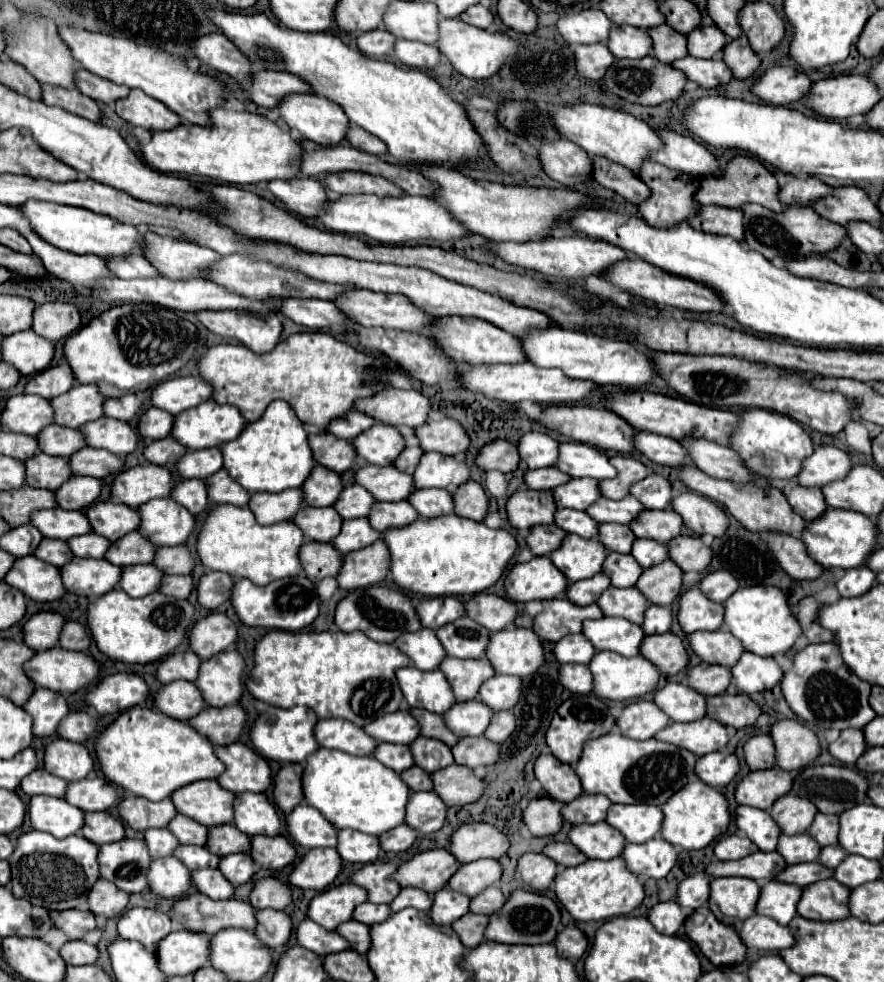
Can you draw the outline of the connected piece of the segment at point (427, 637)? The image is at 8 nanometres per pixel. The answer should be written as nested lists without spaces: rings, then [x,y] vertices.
[[[422,629],[422,631],[410,633],[410,635],[402,635],[402,639],[398,639],[396,647],[402,653],[406,653],[420,671],[438,669],[438,665],[446,657],[442,643],[438,641],[434,631],[430,631],[430,629]]]

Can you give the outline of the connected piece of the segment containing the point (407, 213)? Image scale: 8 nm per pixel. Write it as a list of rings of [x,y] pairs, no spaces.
[[[342,195],[334,201],[328,201],[318,217],[328,231],[346,233],[346,235],[364,235],[378,243],[410,243],[416,239],[438,239],[454,241],[468,235],[468,231],[456,221],[450,219],[450,213],[430,197],[402,195],[402,197],[378,197],[378,195]]]

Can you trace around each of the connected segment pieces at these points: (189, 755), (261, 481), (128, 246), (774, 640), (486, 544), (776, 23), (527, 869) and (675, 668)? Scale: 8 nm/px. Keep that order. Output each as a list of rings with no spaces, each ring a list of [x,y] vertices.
[[[132,707],[124,713],[118,715],[118,719],[106,727],[106,731],[100,735],[98,745],[96,745],[96,755],[102,765],[102,773],[106,775],[108,781],[120,785],[122,789],[146,797],[150,801],[162,801],[170,797],[174,791],[180,787],[186,787],[194,781],[202,779],[218,779],[218,775],[224,773],[224,763],[214,755],[214,743],[200,735],[190,723],[186,721],[176,721],[160,711],[148,709],[148,707]]]
[[[284,401],[270,403],[262,419],[248,423],[246,431],[238,435],[238,439],[222,445],[222,455],[224,469],[250,493],[280,493],[284,489],[302,487],[316,465],[308,445],[304,423],[298,419],[296,411],[292,411],[292,407]]]
[[[30,201],[22,205],[22,211],[30,219],[38,235],[42,235],[42,239],[46,239],[48,243],[64,251],[72,251],[78,255],[94,253],[102,257],[124,257],[132,253],[134,255],[142,253],[144,235],[134,225],[120,223],[118,219],[110,215],[100,215],[94,211],[86,211],[82,207],[58,205],[58,203],[48,203],[48,201]]]
[[[742,587],[724,603],[724,623],[728,631],[738,637],[746,651],[772,657],[776,653],[788,653],[802,637],[802,625],[790,611],[786,595],[778,587]]]
[[[444,515],[444,517],[434,517],[426,519],[420,517],[418,523],[412,523],[410,527],[386,531],[384,541],[390,549],[392,557],[392,577],[398,587],[420,593],[420,595],[430,595],[430,597],[444,597],[444,595],[476,595],[492,587],[504,573],[508,561],[514,557],[518,551],[516,537],[510,531],[504,529],[490,529],[484,523],[470,521],[458,515]]]
[[[748,3],[740,11],[740,27],[744,29],[756,53],[770,53],[786,35],[784,19],[770,3]]]
[[[526,853],[518,861],[518,873],[522,881],[534,891],[546,891],[556,879],[558,863],[542,853]]]
[[[674,633],[646,635],[640,647],[640,655],[652,661],[666,675],[676,675],[688,665],[688,651],[684,641]]]

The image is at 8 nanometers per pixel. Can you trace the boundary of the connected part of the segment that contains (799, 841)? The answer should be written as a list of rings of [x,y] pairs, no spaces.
[[[782,835],[778,841],[778,853],[786,859],[788,865],[816,861],[822,847],[808,835]]]

